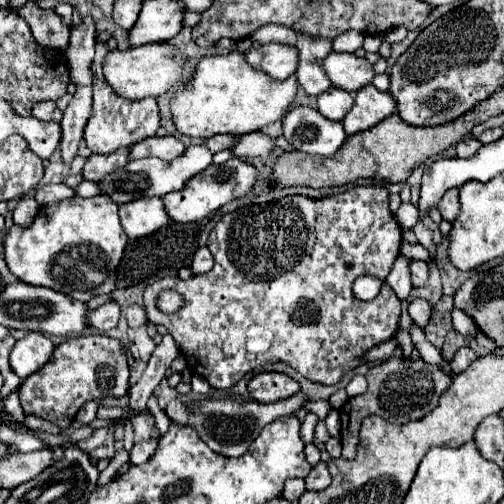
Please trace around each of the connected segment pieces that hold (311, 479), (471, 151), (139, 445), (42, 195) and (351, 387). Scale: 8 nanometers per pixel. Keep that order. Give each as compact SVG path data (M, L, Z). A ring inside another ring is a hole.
M318 462L314 468L312 468L312 472L310 472L310 476L306 478L306 490L324 490L324 488L328 488L330 486L330 472L328 472L328 468L326 468L326 464L324 462Z
M466 138L466 140L462 140L460 144L456 144L458 158L470 158L470 156L474 156L480 148L482 148L482 144L480 144L478 140L472 140L472 138Z
M146 440L146 442L136 442L134 448L130 450L130 464L132 466L138 466L138 464L144 464L152 452L156 450L156 440Z
M46 184L46 186L36 190L36 202L40 206L62 202L62 200L68 200L68 198L74 198L74 196L76 196L74 188L70 188L66 184Z
M354 376L354 378L346 384L348 396L358 396L358 394L362 394L364 390L366 390L366 380L360 378L360 376Z

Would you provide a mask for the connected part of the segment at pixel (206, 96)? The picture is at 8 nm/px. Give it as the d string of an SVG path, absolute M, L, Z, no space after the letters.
M228 52L204 58L190 84L176 92L172 100L172 118L176 128L186 136L210 138L214 134L248 134L282 120L298 90L296 76L274 80L266 72L252 68L242 52Z

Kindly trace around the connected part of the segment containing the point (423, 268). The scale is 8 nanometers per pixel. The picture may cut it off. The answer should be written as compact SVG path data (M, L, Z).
M412 260L412 284L416 288L420 286L426 286L430 278L430 266L426 262L420 262L420 260Z

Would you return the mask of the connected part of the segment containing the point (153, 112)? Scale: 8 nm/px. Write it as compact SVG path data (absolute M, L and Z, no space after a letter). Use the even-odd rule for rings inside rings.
M94 80L92 114L84 130L84 140L94 154L112 154L118 148L130 148L132 144L138 144L154 136L158 128L160 128L160 110L156 98L144 98L136 102L124 100L122 96L116 96L116 92L108 82Z

